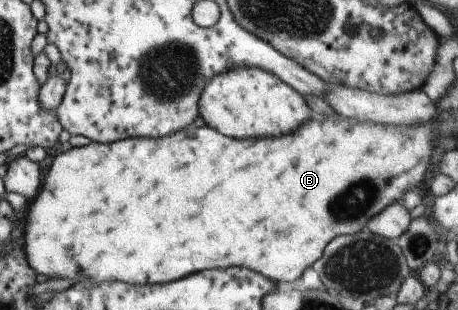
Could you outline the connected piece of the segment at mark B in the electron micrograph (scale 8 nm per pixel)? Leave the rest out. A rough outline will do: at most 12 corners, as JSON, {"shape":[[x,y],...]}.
{"shape":[[438,124],[193,125],[61,152],[65,281],[293,281],[417,191]]}

